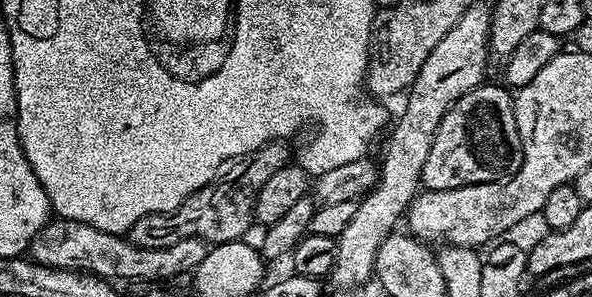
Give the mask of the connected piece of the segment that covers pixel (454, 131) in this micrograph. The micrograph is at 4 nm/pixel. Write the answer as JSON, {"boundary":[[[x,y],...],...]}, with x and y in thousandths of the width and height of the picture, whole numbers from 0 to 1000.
{"boundary":[[[814,283],[789,310],[748,391],[728,485],[721,552],[715,552],[711,623],[718,640],[774,640],[784,626],[851,613],[880,559],[880,475],[870,418],[867,330],[846,290]]]}

